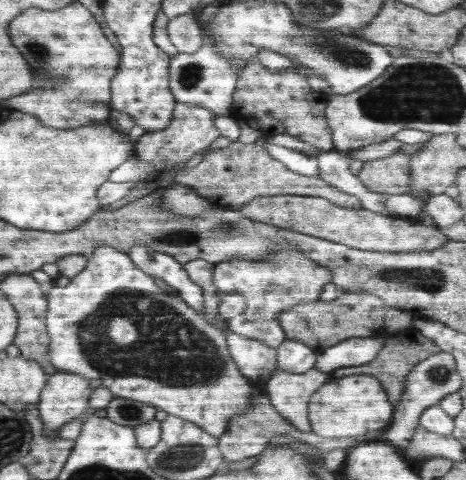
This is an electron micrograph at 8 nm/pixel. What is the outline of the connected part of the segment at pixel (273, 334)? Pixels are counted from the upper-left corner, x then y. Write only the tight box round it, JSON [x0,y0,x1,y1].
[211,248,333,350]

